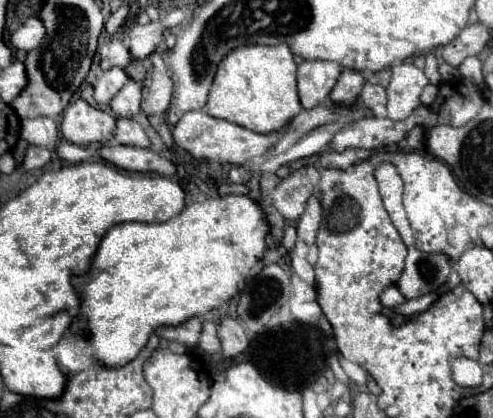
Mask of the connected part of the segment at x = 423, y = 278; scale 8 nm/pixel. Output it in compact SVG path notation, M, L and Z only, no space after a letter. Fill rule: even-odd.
M410 247L396 287L404 295L404 299L416 299L420 295L432 293L434 285L442 285L448 273L450 263L446 255L420 253L416 247Z

